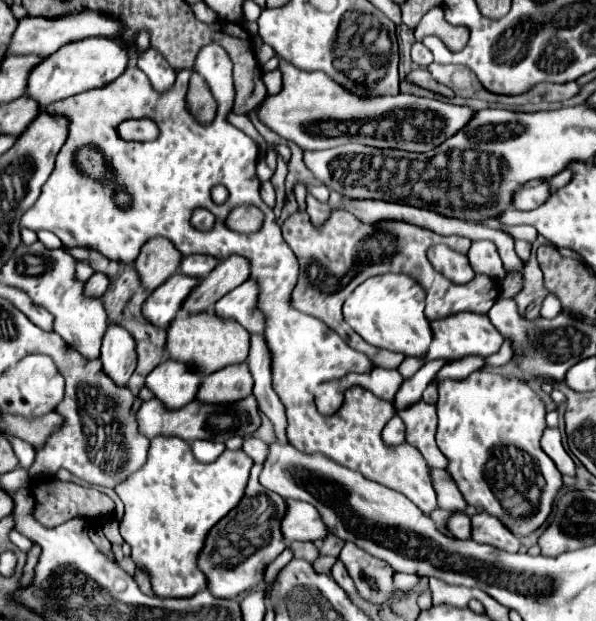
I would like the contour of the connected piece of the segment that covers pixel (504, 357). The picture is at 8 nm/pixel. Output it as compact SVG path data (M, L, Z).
M504 342L502 348L500 348L494 356L488 356L488 358L486 358L486 364L488 364L488 366L502 366L502 364L510 362L510 358L512 358L512 354L510 354L510 344Z

